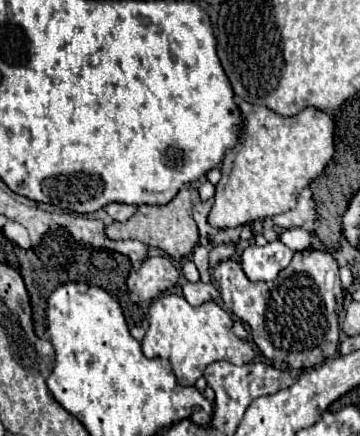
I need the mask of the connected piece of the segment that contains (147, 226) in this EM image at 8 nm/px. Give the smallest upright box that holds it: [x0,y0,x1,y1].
[105,189,199,259]

